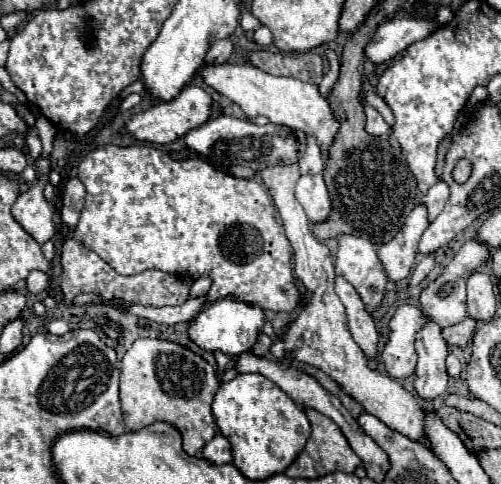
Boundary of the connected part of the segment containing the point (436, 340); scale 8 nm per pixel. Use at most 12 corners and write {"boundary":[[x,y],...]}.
{"boundary":[[428,319],[416,337],[414,387],[424,399],[446,393],[448,345]]}

